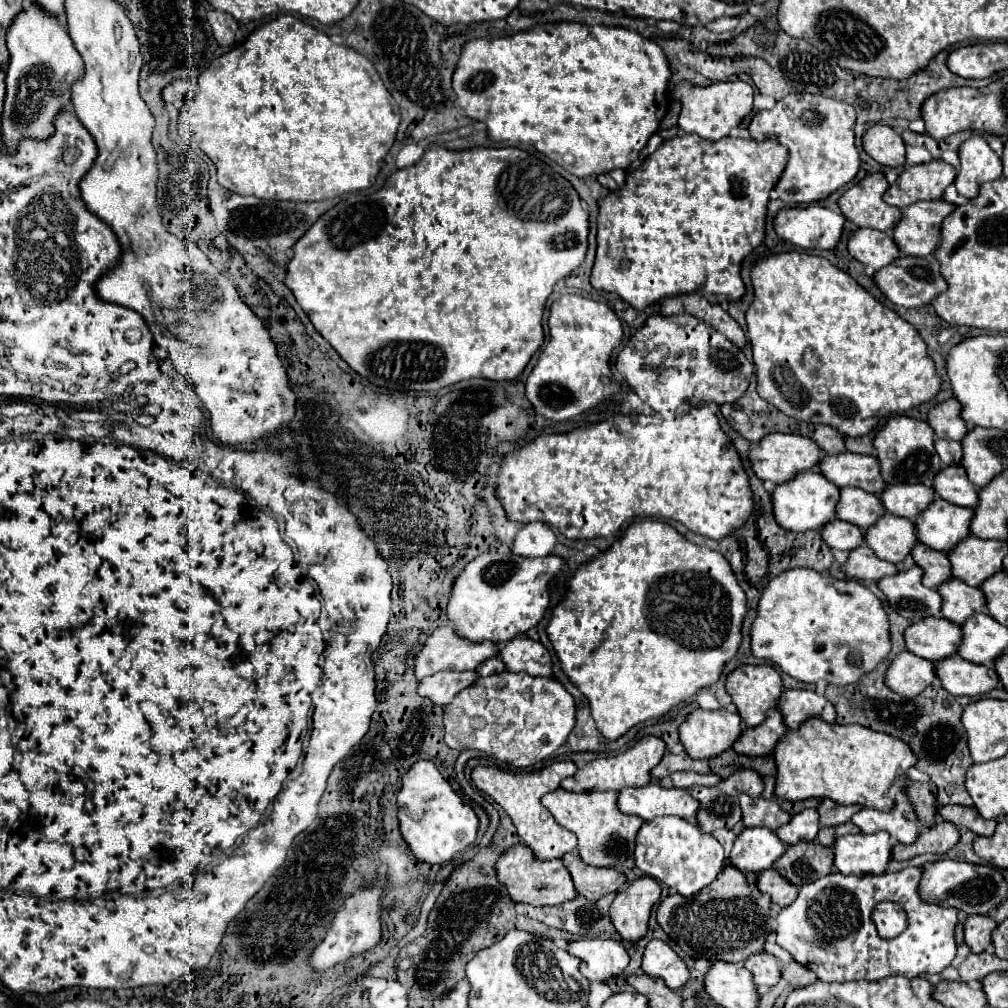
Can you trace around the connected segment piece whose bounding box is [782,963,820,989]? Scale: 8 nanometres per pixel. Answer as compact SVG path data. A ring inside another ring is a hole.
M790 963L790 965L782 967L782 977L784 977L790 985L794 985L796 989L820 981L820 979L816 977L816 973L808 973L808 971L802 969L802 965L798 965L798 963Z

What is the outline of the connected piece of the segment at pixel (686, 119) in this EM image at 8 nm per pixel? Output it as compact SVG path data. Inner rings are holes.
M718 81L710 87L694 87L690 83L682 83L672 91L672 97L682 103L682 113L678 117L678 127L686 133L698 133L702 139L720 141L732 135L742 119L752 113L752 87L744 81Z

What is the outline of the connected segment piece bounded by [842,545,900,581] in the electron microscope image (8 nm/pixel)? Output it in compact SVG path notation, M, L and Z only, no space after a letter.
M860 545L858 549L850 551L848 563L842 567L842 571L852 579L880 581L880 577L896 575L900 569L890 561L880 561L880 557L876 557L868 545Z

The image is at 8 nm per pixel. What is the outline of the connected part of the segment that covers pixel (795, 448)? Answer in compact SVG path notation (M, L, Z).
M770 433L770 435L766 435L762 441L754 443L752 451L750 451L752 469L756 471L756 475L762 481L774 481L778 485L784 483L784 481L792 481L792 477L796 477L796 473L800 473L800 471L816 469L820 465L822 457L824 457L824 451L810 437L784 435L784 433Z

